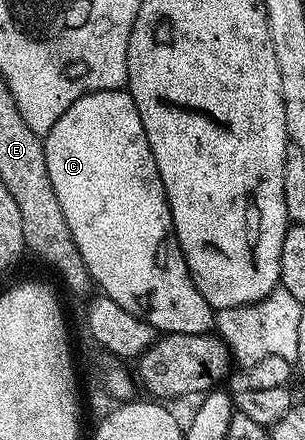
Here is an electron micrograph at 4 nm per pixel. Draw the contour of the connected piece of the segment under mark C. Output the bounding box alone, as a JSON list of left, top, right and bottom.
[43,89,215,334]

